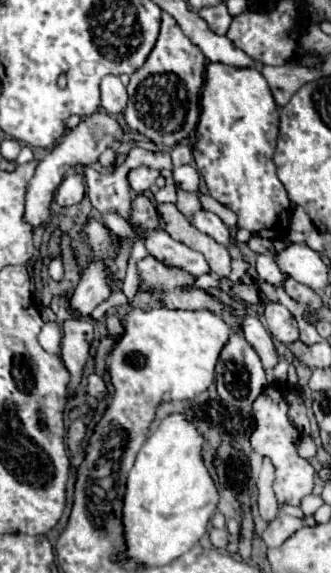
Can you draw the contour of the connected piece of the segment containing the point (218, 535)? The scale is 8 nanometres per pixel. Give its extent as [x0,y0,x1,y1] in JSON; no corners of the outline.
[210,528,228,550]

